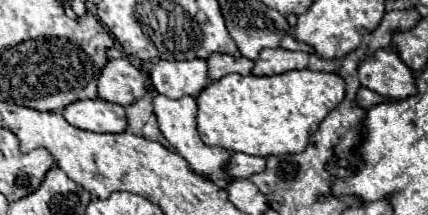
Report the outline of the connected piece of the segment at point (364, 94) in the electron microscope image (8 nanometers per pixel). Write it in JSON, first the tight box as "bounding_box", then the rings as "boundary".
{"bounding_box":[358,89,386,109],"boundary":[[[360,89],[358,91],[358,105],[364,107],[364,109],[370,109],[370,107],[374,107],[378,103],[384,103],[384,101],[386,99],[382,95],[378,95],[378,93],[370,91],[370,89]]]}

